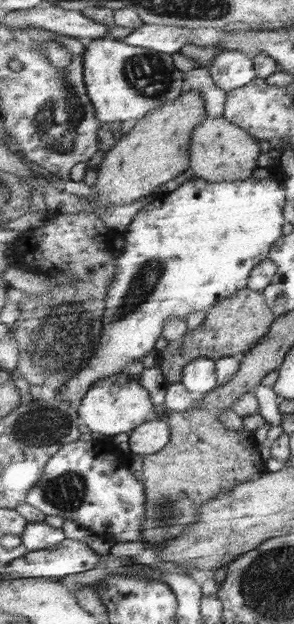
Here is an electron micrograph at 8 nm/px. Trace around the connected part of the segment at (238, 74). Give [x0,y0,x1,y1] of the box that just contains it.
[209,49,259,90]

